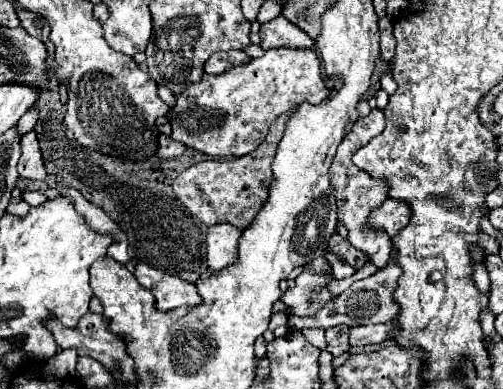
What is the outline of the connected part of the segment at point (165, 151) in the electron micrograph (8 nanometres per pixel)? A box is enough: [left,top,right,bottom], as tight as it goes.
[158,135,186,159]

